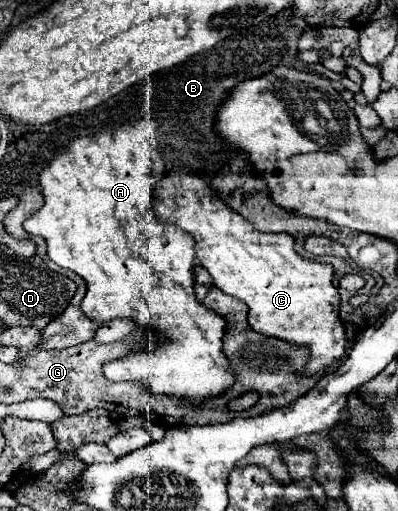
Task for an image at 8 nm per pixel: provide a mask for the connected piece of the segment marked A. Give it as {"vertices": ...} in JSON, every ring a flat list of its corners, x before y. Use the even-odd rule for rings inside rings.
{"vertices":[[144,117,132,123,92,131,92,135,88,129,68,131,68,145,46,161,38,175,44,205,24,221,24,229,28,235,38,235,46,241,50,249,48,255,56,265,78,273,86,281,88,291,82,301,82,311,88,317,100,323,130,317,136,327,154,329,154,335,162,339,162,345,154,351,132,353,104,365,104,375,110,381,142,381,150,393,168,393,198,405,202,399,220,395,224,389,232,387,234,375,222,353,224,317,204,307,194,297,194,241,184,229,162,223,154,213,154,189,166,173,156,129,156,119]]}

